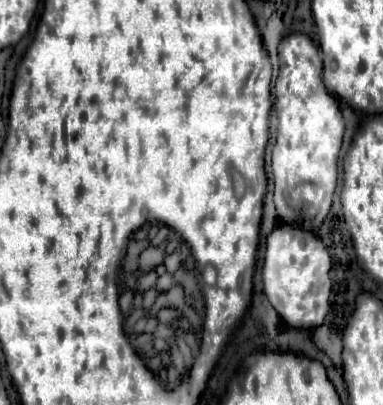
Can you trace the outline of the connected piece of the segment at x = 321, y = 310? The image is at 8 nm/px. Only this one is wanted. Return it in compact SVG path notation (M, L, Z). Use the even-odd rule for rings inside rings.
M278 223L266 241L266 261L262 269L264 293L272 307L296 329L318 327L330 311L330 269L332 261L326 245L312 231L304 231L298 223Z

